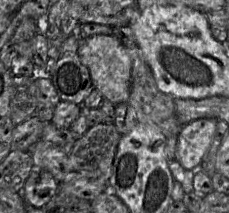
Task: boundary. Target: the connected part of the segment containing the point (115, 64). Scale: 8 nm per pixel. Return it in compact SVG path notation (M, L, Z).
M113 35L80 38L77 50L81 62L89 69L93 86L114 105L128 102L131 90L132 60L127 49Z

